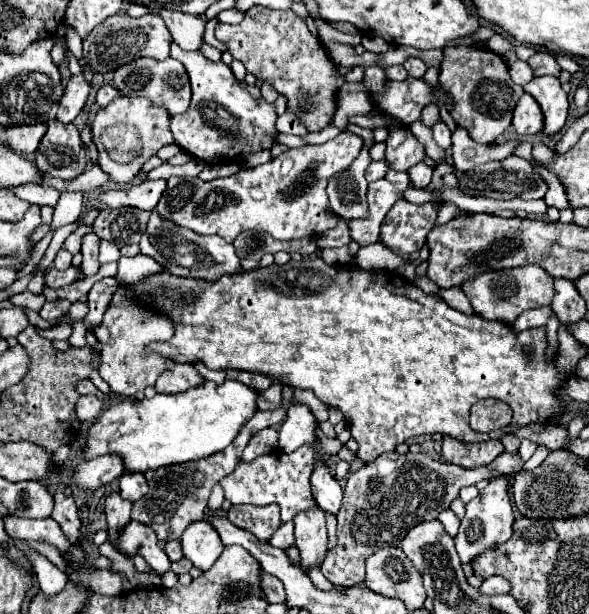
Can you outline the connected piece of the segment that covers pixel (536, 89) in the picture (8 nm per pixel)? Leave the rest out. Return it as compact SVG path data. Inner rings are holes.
M534 77L524 85L524 91L530 93L542 109L542 133L554 137L564 127L568 117L568 95L564 93L560 81L556 77Z

